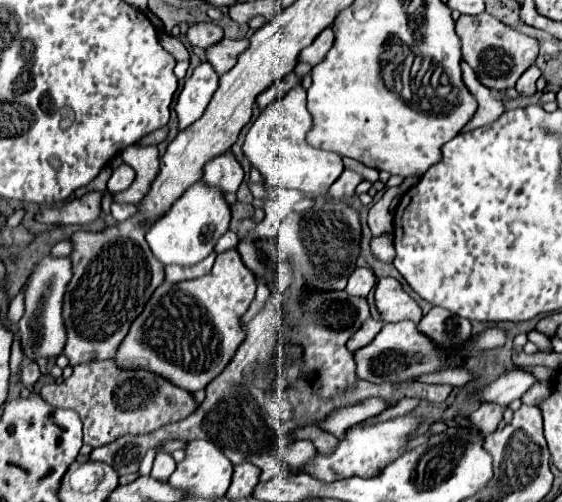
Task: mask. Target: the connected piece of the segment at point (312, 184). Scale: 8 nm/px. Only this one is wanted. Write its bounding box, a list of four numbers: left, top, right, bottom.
[243,82,343,196]

